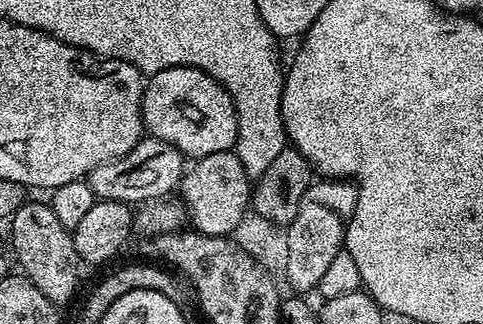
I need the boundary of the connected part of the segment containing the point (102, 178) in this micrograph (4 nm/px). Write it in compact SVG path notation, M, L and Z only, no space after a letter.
M146 135L127 154L115 158L111 162L103 162L103 166L95 166L88 174L89 185L94 197L98 201L110 200L128 206L136 206L144 200L157 202L169 191L176 189L181 183L181 177L187 168L186 157L175 146L162 140L156 140L151 135Z

